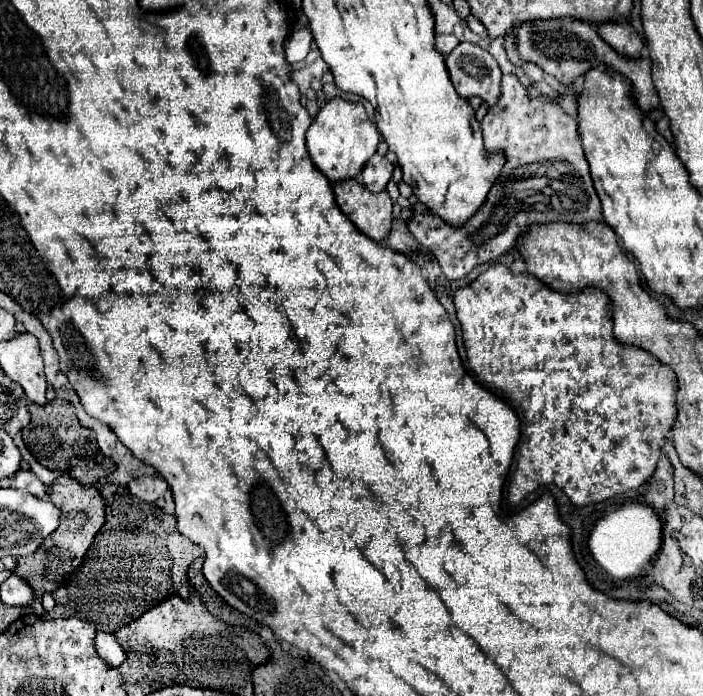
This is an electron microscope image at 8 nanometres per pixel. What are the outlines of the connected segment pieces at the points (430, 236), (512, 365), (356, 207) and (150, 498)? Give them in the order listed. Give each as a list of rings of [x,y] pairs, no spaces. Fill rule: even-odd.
[[[516,74],[502,76],[498,104],[482,118],[486,150],[504,150],[508,162],[494,182],[488,200],[466,224],[466,234],[434,214],[420,214],[408,222],[412,236],[426,246],[450,280],[468,276],[476,266],[506,254],[532,224],[590,222],[602,218],[600,200],[594,194],[588,162],[576,134],[576,120],[556,102],[530,98]],[[544,162],[544,164],[540,164]],[[536,164],[536,166],[526,166]]]
[[[496,264],[490,270],[486,270],[484,274],[480,274],[472,284],[456,290],[454,306],[456,306],[456,316],[462,324],[464,346],[468,352],[468,362],[470,362],[472,372],[476,374],[478,382],[482,382],[488,390],[492,390],[502,400],[506,400],[520,418],[520,456],[518,456],[518,466],[516,466],[516,472],[512,474],[508,488],[508,502],[511,506],[519,504],[540,484],[552,484],[552,482],[558,484],[560,490],[564,490],[564,494],[570,498],[570,502],[574,506],[588,506],[588,504],[602,502],[602,500],[614,498],[618,494],[624,494],[628,490],[636,490],[642,482],[646,482],[654,474],[662,444],[666,442],[666,434],[670,432],[674,416],[678,414],[678,410],[676,410],[676,394],[678,394],[676,376],[670,368],[662,366],[652,354],[638,350],[638,348],[620,346],[618,342],[614,344],[610,308],[608,308],[610,300],[606,298],[606,294],[602,294],[596,288],[584,288],[578,294],[562,294],[562,292],[556,292],[556,290],[548,288],[546,284],[542,284],[536,276],[530,276],[530,274],[516,276],[504,264]]]
[[[352,178],[334,184],[338,208],[354,222],[354,226],[372,238],[374,242],[384,242],[392,226],[392,200],[388,192],[372,194],[368,188]]]
[[[140,476],[128,484],[128,490],[134,496],[142,498],[144,502],[156,502],[158,498],[164,496],[164,492],[168,490],[168,484],[162,476]]]

